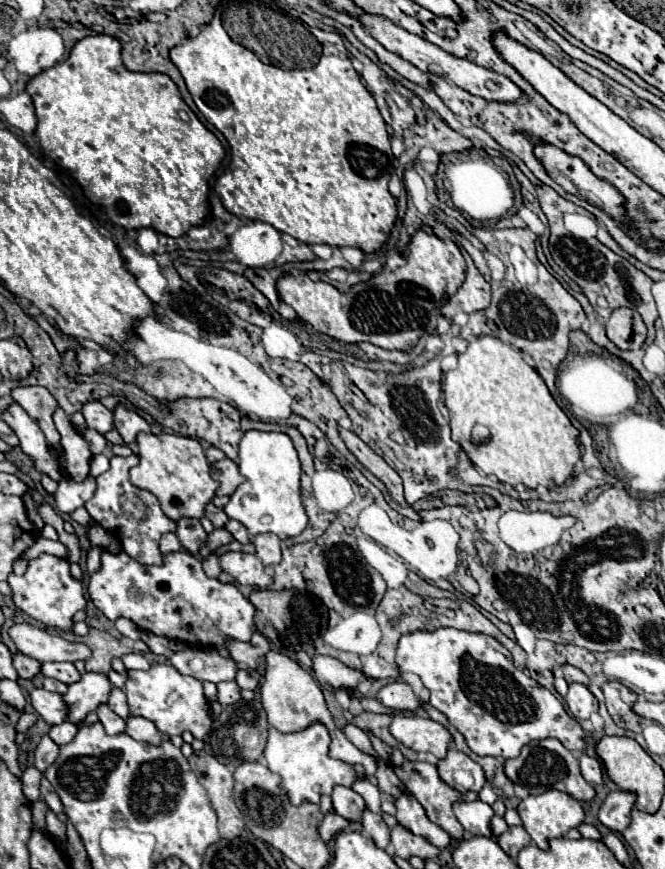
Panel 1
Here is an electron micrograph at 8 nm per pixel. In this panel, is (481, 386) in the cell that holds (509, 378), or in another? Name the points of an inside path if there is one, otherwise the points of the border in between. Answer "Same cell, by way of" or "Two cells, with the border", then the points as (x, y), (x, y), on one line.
Same cell, by way of (488, 378), (478, 384)

